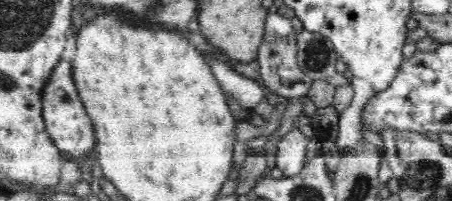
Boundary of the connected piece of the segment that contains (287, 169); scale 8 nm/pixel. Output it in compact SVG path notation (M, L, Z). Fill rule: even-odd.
M292 128L276 145L275 167L280 169L286 177L300 173L305 166L306 147L308 147L310 139L300 133L298 129Z

